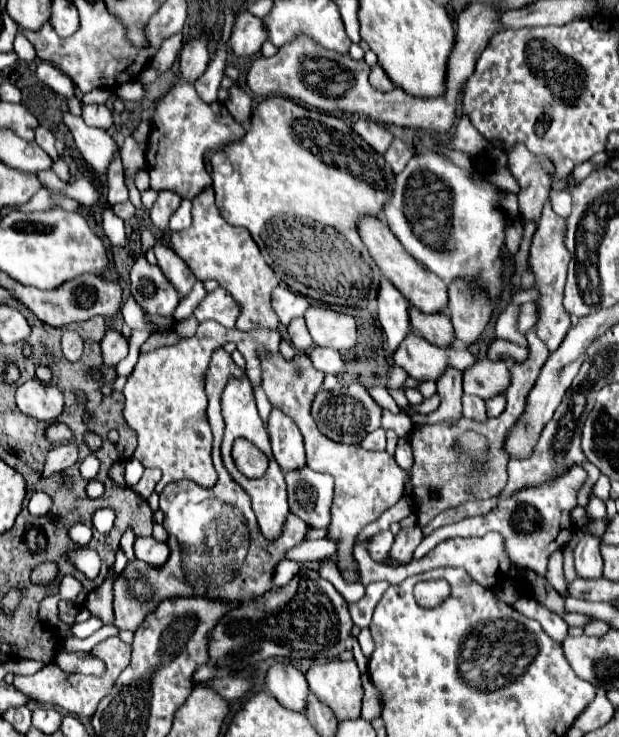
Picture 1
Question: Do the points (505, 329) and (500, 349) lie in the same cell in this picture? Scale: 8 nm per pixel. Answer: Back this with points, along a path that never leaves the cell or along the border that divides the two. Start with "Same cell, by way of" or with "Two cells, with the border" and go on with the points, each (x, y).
Two cells, with the border (496, 339), (509, 340), (511, 342), (514, 342), (515, 344), (518, 344), (519, 346), (523, 346), (523, 348), (528, 349)

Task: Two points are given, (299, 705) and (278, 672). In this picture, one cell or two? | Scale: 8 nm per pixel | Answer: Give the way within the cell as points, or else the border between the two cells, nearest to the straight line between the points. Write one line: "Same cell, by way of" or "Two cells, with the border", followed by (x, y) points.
Same cell, by way of (283, 691)

